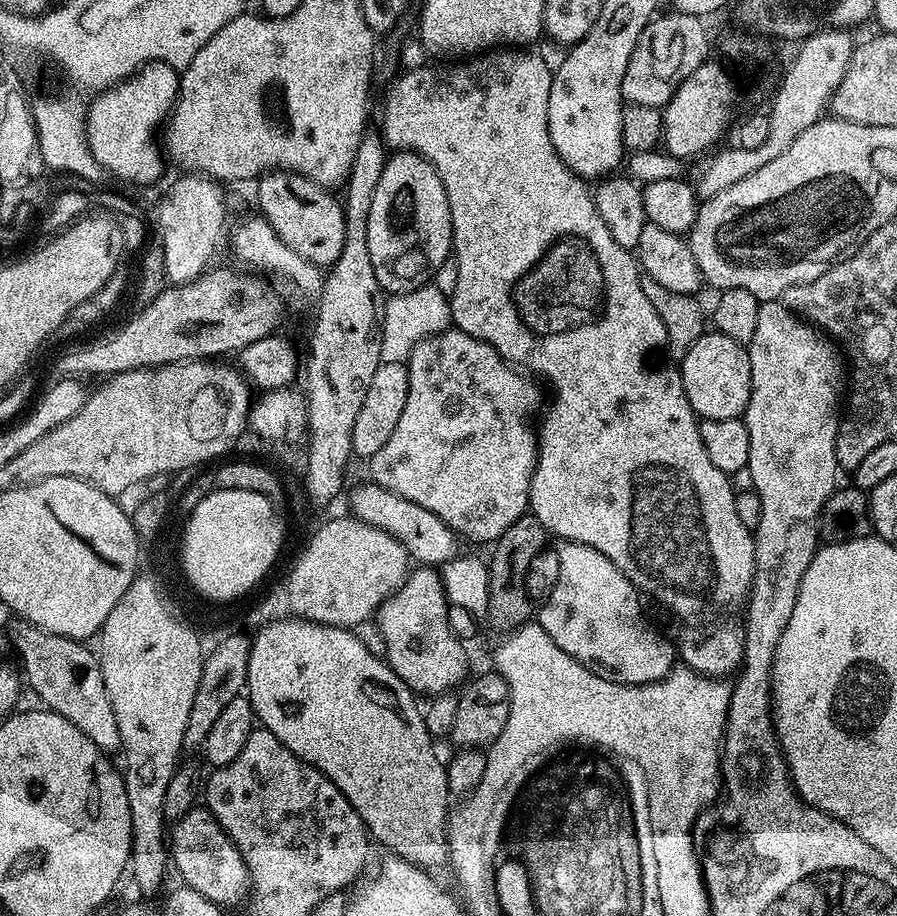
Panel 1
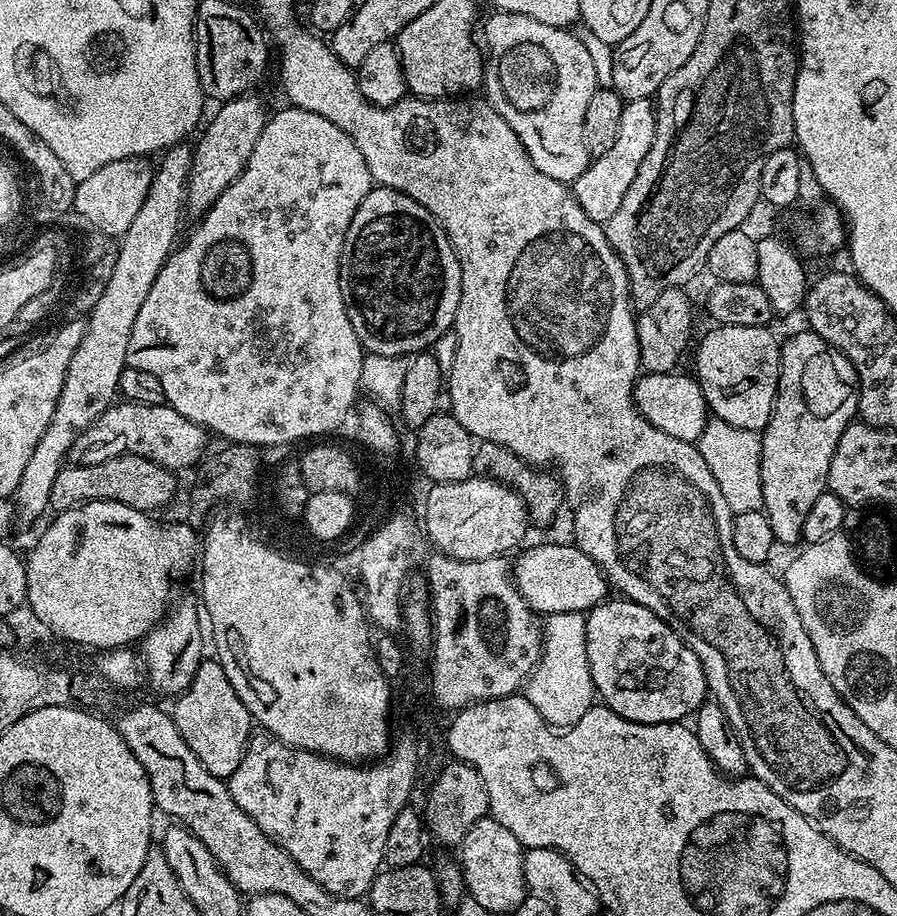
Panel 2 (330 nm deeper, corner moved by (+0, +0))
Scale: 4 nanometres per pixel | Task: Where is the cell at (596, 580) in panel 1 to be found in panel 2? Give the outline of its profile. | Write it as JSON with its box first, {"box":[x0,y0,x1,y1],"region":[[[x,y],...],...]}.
{"box":[584,598,710,724],"region":[[[605,598],[589,608],[584,618],[586,658],[596,687],[596,696],[604,699],[601,700],[603,707],[639,724],[674,724],[691,717],[703,706],[710,692],[702,662],[698,662],[698,654],[694,654],[694,650],[690,650],[690,646],[686,646],[682,638],[678,638],[678,634],[674,634],[674,630],[662,622],[662,618],[646,610],[646,606],[627,598],[612,599]]]}

